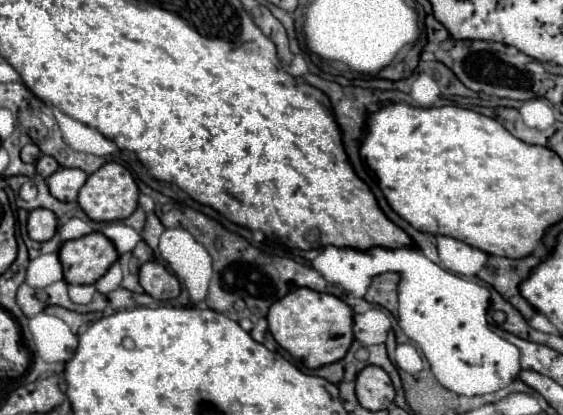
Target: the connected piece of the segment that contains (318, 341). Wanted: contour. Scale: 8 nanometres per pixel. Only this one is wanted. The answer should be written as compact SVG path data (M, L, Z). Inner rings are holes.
M300 287L280 301L276 301L268 311L268 327L274 339L284 347L294 359L304 359L306 367L318 369L344 359L348 353L354 333L352 333L352 309L338 297L328 293L318 293L308 287Z

